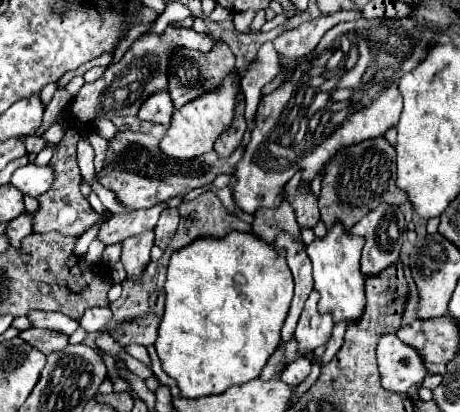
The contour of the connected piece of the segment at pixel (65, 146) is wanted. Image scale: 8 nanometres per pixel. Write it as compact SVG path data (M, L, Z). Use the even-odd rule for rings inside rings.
M66 129L62 141L54 145L54 155L52 155L52 167L54 167L54 185L50 187L48 193L40 195L40 209L32 217L34 233L48 233L48 231L60 231L62 235L70 237L80 237L84 231L88 231L96 221L98 215L90 209L88 201L80 193L80 169L76 163L76 143L80 135L74 129Z

